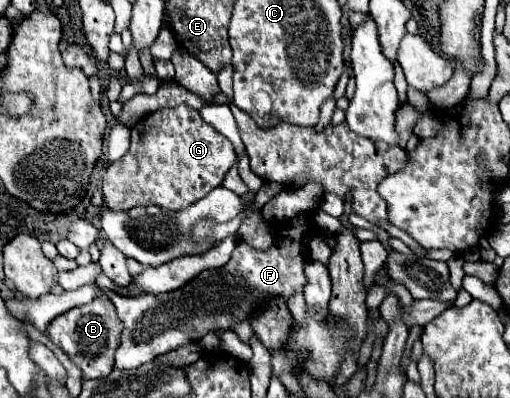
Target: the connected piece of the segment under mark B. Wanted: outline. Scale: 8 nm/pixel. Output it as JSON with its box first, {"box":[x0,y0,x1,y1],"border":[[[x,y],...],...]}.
{"box":[48,297,122,379],"border":[[[96,297],[92,303],[70,309],[56,317],[48,327],[48,337],[84,371],[84,379],[108,377],[114,369],[114,353],[122,337],[122,321],[116,315],[114,305],[106,297]]]}

